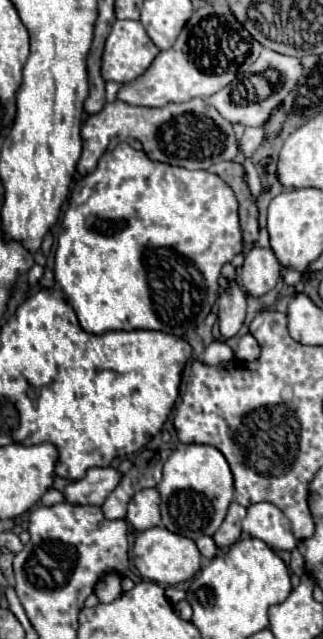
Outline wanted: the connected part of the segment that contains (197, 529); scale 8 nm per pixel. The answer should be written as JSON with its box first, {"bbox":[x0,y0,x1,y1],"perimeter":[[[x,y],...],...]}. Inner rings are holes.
{"bbox":[158,445,234,539],"perimeter":[[[182,445],[176,449],[168,461],[164,463],[164,475],[158,485],[160,491],[160,513],[162,513],[162,523],[168,531],[178,533],[188,539],[198,539],[202,535],[214,535],[216,529],[222,525],[228,505],[234,499],[234,477],[232,471],[224,459],[224,455],[212,447],[212,445]]]}

